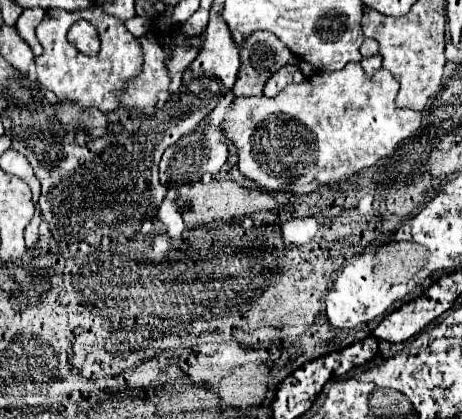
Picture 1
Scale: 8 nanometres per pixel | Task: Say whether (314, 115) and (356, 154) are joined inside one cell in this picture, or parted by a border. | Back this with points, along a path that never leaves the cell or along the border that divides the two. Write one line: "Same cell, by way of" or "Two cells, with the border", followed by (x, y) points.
Same cell, by way of (323, 121), (337, 135)

